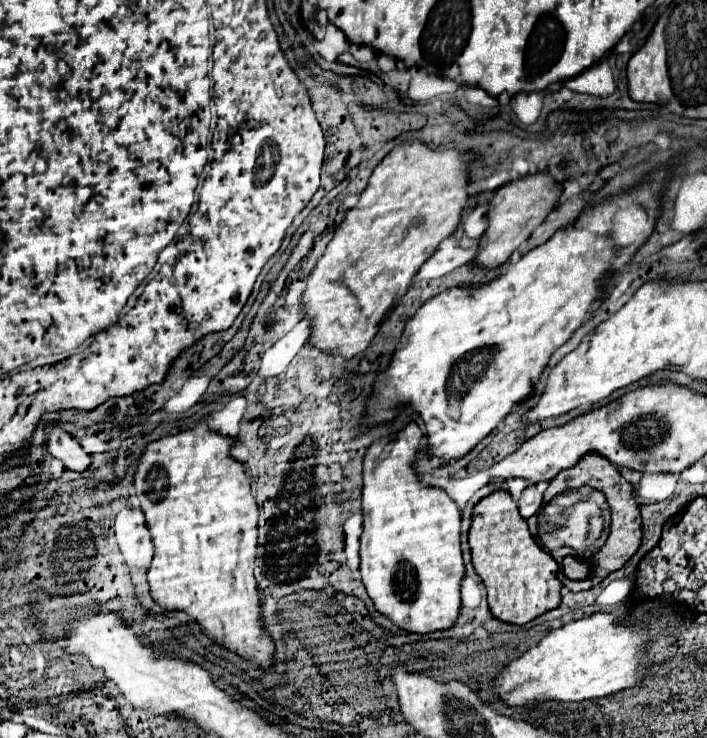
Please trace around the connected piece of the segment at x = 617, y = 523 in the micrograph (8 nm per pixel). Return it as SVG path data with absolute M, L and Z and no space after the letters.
M587 453L583 455L583 459L579 459L579 463L571 469L561 471L555 479L549 481L549 487L545 491L545 501L551 501L555 495L567 491L567 489L579 489L583 485L589 485L593 489L599 489L605 493L609 507L613 507L613 531L609 535L609 543L605 543L605 547L601 547L601 551L593 557L593 567L591 567L591 575L587 579L581 581L571 581L565 577L562 567L558 569L557 577L561 579L561 583L569 589L569 591L583 591L583 589L591 589L595 587L601 579L605 579L611 571L621 569L625 565L627 559L631 559L631 555L639 549L641 545L641 515L639 515L639 505L633 497L633 489L631 483L625 481L619 473L617 467L613 467L613 463L609 459L605 459L603 455L597 453Z

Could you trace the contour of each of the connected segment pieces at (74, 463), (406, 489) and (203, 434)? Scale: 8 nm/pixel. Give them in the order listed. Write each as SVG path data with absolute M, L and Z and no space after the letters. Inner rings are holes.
M51 425L49 437L47 437L47 451L61 459L67 469L71 471L85 471L91 463L89 455L81 449L75 437L71 437L67 431L63 431L59 425Z
M409 421L399 435L395 435L395 439L379 439L373 445L367 447L365 457L363 457L363 535L361 535L361 577L363 577L363 585L369 593L369 597L373 599L375 607L379 613L385 613L393 623L397 623L401 629L409 631L409 633L429 633L429 631L439 631L439 629L447 629L455 623L457 615L459 615L459 607L461 607L461 595L459 595L459 583L465 571L463 559L461 559L461 545L459 545L459 533L461 533L461 513L457 503L441 489L441 487L431 487L431 485L423 485L417 471L415 471L415 459L417 459L417 451L421 445L421 429L417 427L417 423Z
M201 419L193 429L161 437L145 447L133 481L155 545L147 581L159 605L187 611L215 643L267 669L275 647L259 621L253 577L259 513L245 465L231 457L235 443L235 437L211 431L207 419Z

